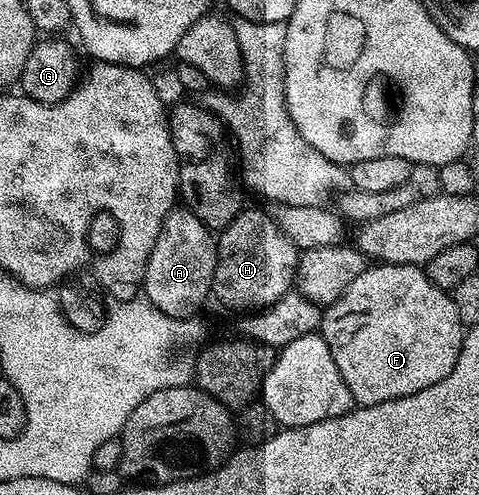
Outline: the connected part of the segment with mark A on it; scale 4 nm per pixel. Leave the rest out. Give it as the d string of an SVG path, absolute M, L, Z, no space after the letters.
M175 207L162 220L160 235L146 260L145 298L169 317L190 319L206 300L211 300L218 246L215 234L185 207Z

